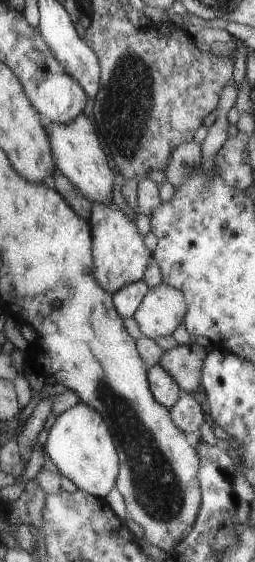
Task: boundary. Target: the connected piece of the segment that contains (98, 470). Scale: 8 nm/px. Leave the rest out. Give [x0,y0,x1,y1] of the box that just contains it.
[42,402,120,499]

